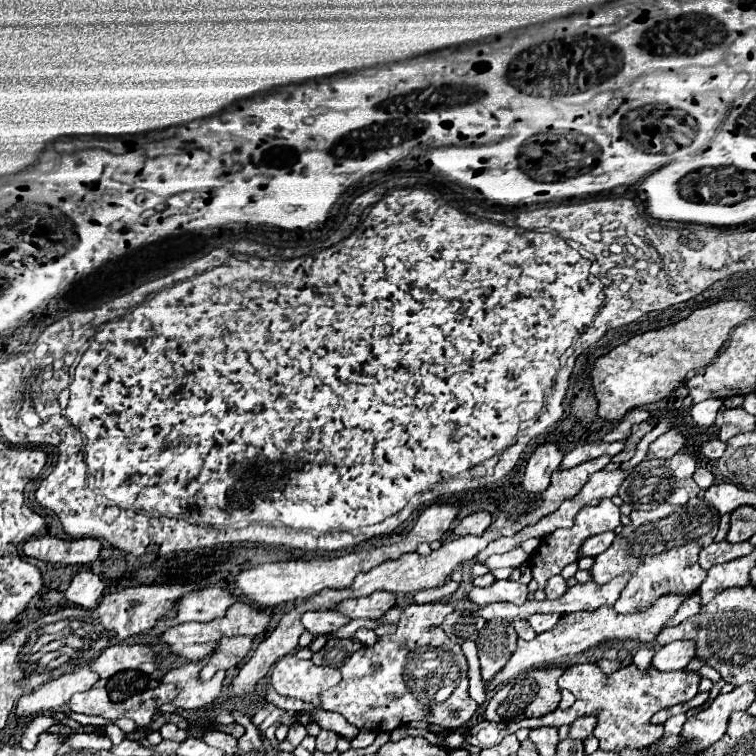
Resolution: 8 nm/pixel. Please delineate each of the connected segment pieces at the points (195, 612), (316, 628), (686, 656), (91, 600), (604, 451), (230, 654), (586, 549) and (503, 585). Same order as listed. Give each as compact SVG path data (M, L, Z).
M205 587L201 591L195 593L187 593L181 601L179 601L179 615L167 621L161 621L155 629L147 631L143 635L143 641L151 641L157 635L165 633L169 627L185 623L185 621L199 621L199 623L207 623L213 621L217 617L223 617L227 613L227 609L231 605L235 605L239 601L237 595L233 595L227 589L221 587Z
M311 611L311 613L303 613L301 623L307 631L311 631L315 637L319 635L327 635L333 633L337 629L341 629L343 625L347 625L351 619L337 613L337 611Z
M675 641L663 645L655 653L651 665L659 671L677 671L683 669L693 657L695 657L695 641Z
M81 571L73 577L69 589L65 591L65 597L83 609L93 609L97 605L97 599L103 595L103 581L91 573L91 571Z
M617 441L617 443L595 443L595 445L583 445L583 447L577 447L573 451L569 451L563 461L561 461L561 467L559 469L571 469L571 467L577 467L589 459L595 459L595 457L601 457L601 455L617 455L625 449L625 443L623 441Z
M223 637L215 655L203 659L205 667L201 669L201 679L207 681L211 679L219 669L231 669L239 667L245 655L251 651L253 637Z
M607 531L607 533L603 533L603 535L595 535L595 537L589 537L585 543L583 543L583 553L581 553L581 557L585 557L585 555L593 555L593 557L597 557L599 553L603 553L611 543L613 543L613 539L615 539L615 533L613 531Z
M503 579L503 581L495 581L491 587L485 587L485 589L473 587L473 591L469 593L469 599L477 605L489 605L495 601L509 601L515 605L523 605L523 601L527 601L527 595L529 595L527 585Z

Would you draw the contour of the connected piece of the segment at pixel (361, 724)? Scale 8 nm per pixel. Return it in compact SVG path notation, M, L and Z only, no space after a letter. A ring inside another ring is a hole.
M427 603L427 605L409 605L405 607L397 631L393 635L381 637L371 647L361 647L353 653L345 665L341 665L341 683L337 687L319 693L321 709L335 711L343 715L357 729L369 731L393 731L413 721L435 723L443 729L459 729L463 727L477 711L477 703L469 697L469 681L467 681L467 661L459 645L455 645L439 627L447 613L453 613L455 607L449 603Z

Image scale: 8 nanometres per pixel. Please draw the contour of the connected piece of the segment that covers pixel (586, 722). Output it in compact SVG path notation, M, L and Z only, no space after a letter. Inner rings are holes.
M583 715L583 717L579 717L579 719L575 719L575 721L571 723L571 733L569 733L569 735L585 741L585 739L593 733L593 729L595 729L595 717Z

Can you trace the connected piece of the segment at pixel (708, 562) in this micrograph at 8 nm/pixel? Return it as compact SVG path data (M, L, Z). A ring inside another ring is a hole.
M721 541L721 543L711 543L707 545L701 553L699 553L699 565L703 569L711 569L717 563L727 563L739 557L745 557L753 551L753 545L749 541L743 543L729 543L729 541Z

